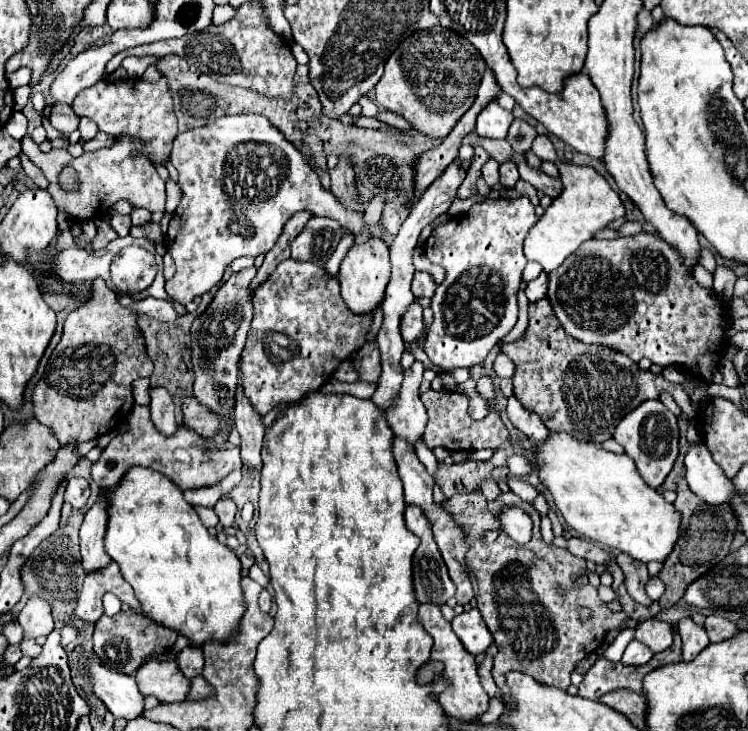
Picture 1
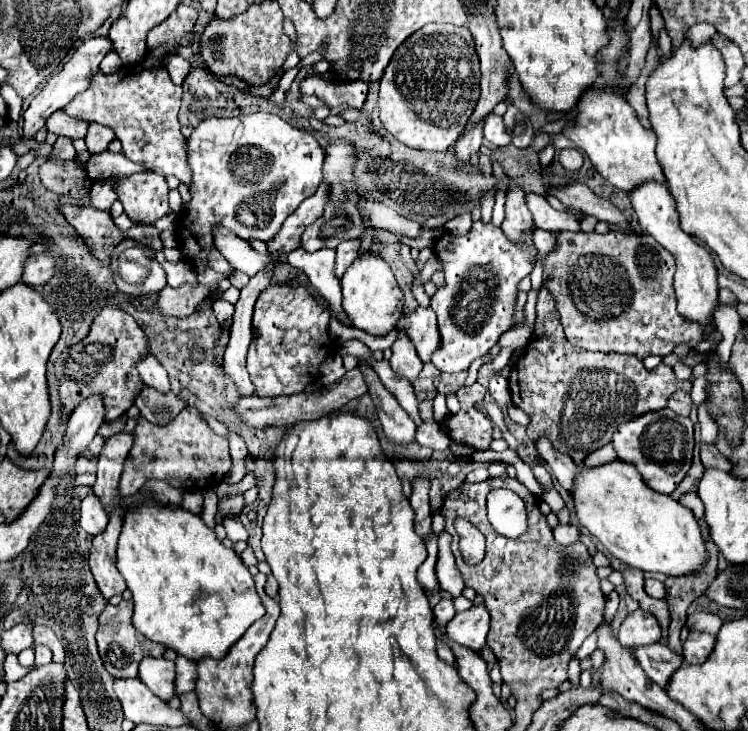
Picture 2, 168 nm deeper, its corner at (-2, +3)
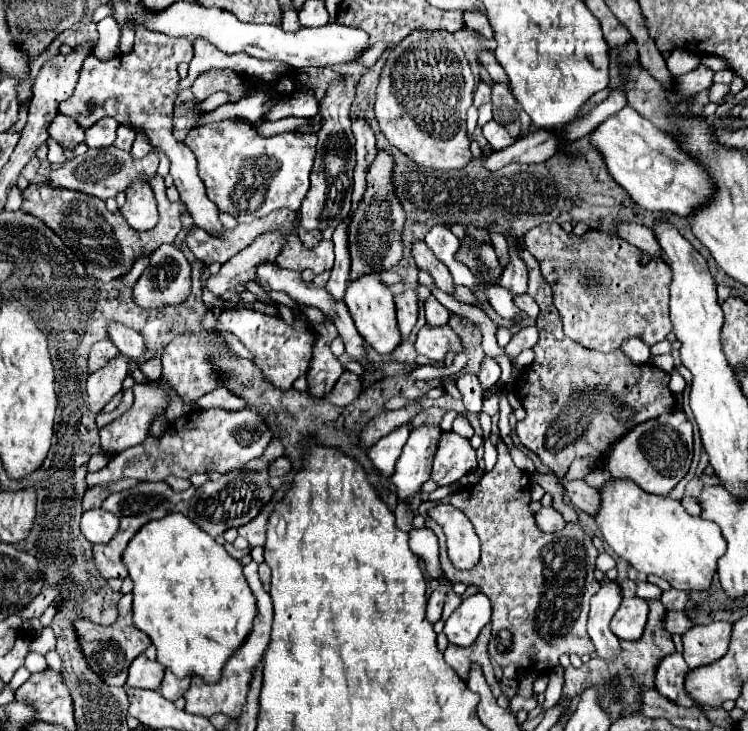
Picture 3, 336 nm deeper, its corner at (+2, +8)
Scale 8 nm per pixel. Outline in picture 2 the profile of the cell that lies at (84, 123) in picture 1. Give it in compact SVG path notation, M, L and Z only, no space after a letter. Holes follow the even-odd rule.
M92 122L88 126L88 134L86 134L86 146L88 146L88 152L90 154L98 154L98 152L104 152L106 146L114 140L114 134L112 130L108 130L106 126L100 126L96 122Z

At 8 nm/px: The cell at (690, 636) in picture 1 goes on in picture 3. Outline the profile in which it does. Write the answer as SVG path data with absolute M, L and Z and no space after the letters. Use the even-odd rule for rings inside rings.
M710 623L710 625L694 625L682 635L684 643L684 659L690 669L698 669L702 665L710 665L726 655L730 645L730 623Z

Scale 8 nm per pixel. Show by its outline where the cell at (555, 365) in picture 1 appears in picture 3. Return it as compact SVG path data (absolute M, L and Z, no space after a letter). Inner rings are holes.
M520 239L518 255L528 267L528 295L534 297L534 301L540 307L540 315L536 317L536 327L540 333L538 343L532 347L536 353L534 363L526 369L522 379L516 385L516 393L522 399L522 405L526 409L526 419L516 423L516 435L524 447L534 451L544 465L552 469L556 477L564 477L570 463L578 457L596 457L598 461L604 461L608 451L614 447L614 443L624 437L628 431L632 431L636 425L656 419L662 413L670 413L676 407L674 393L668 389L670 375L662 369L656 369L652 365L634 365L622 351L610 351L610 353L598 353L590 351L570 337L564 335L560 317L556 313L556 307L552 305L552 291L550 285L540 277L540 269L536 265L536 259L524 251L524 241Z

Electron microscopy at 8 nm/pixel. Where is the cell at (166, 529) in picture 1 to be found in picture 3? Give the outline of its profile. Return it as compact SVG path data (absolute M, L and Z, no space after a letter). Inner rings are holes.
M178 513L144 525L124 551L124 565L134 581L134 625L156 645L156 661L170 669L178 679L196 675L206 683L216 683L222 677L226 661L250 635L252 621L256 617L256 599L248 589L242 565L208 533Z

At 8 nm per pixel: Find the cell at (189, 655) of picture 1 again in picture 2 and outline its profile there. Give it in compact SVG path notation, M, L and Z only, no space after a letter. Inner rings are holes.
M178 656L176 658L176 694L184 694L194 690L196 686L196 662L186 658L186 656Z

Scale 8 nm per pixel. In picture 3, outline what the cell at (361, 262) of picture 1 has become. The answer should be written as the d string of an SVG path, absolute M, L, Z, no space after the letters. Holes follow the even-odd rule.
M360 277L360 281L350 281L344 303L348 305L354 325L358 333L364 337L364 341L376 351L376 353L392 353L400 341L402 333L396 325L396 307L394 307L394 295L390 287L386 287L380 277Z

